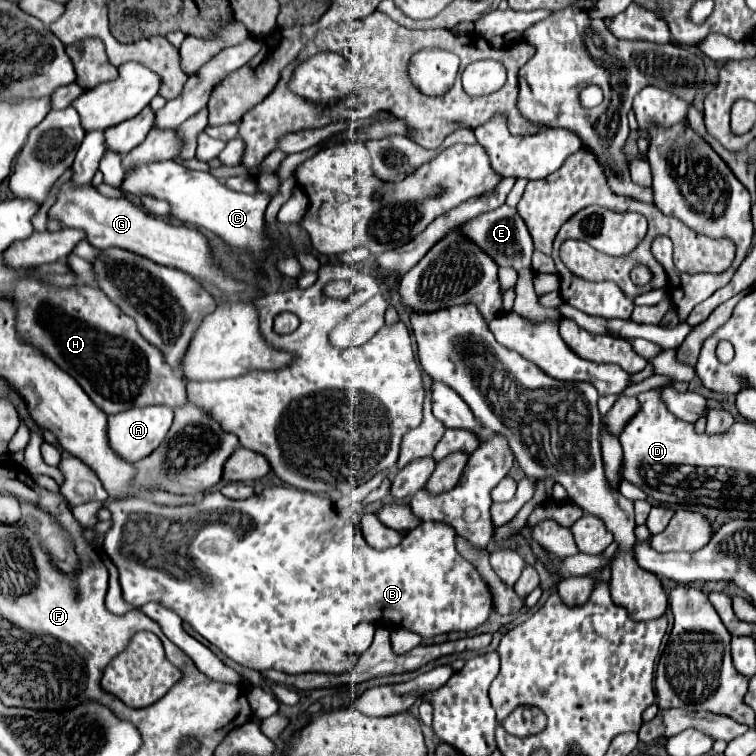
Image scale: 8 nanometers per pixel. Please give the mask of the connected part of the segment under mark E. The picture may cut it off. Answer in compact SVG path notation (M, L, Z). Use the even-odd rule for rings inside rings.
M500 206L488 214L476 216L470 222L466 222L462 226L462 234L466 234L470 240L476 240L476 244L484 250L490 252L490 256L494 258L494 262L498 266L510 266L514 270L522 270L522 268L532 268L532 254L534 254L534 242L532 236L528 232L526 222L522 220L522 216L518 214L516 208L510 206Z

